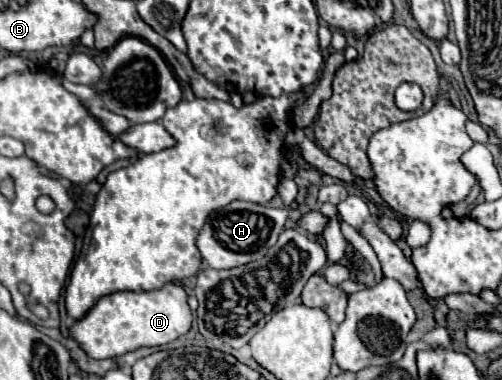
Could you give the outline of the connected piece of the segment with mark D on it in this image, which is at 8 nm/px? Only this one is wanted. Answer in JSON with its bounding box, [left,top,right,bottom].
[69,283,191,359]

